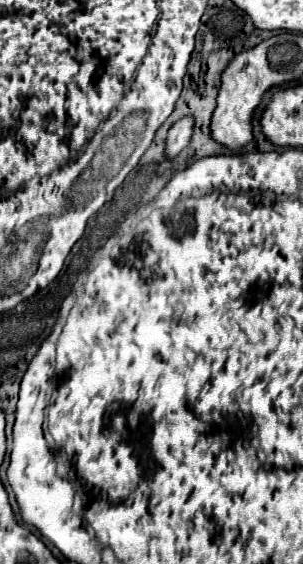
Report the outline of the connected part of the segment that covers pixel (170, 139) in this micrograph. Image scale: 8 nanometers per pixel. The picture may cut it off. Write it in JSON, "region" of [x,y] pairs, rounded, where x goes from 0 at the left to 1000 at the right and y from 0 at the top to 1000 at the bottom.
{"region":[[[617,204],[558,229],[558,239],[551,239],[551,275],[558,278],[578,278],[597,264],[611,264],[624,257],[637,225],[644,225],[644,207]]]}

